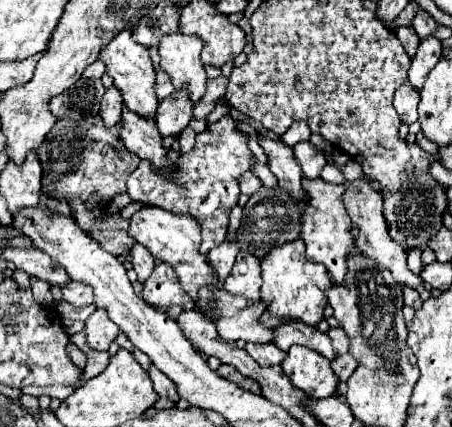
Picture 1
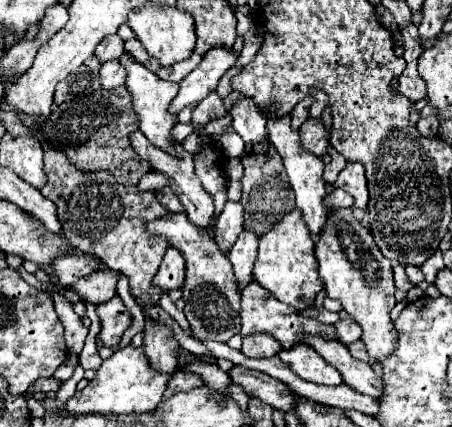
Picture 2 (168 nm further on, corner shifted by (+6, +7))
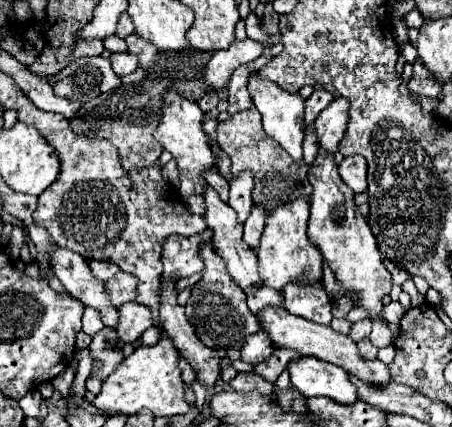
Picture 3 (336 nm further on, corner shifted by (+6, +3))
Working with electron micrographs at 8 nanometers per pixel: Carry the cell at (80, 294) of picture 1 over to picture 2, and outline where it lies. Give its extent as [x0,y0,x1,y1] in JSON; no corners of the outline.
[74,268,120,304]

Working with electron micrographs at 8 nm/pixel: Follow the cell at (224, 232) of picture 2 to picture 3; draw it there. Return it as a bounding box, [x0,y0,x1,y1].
[228,172,254,224]

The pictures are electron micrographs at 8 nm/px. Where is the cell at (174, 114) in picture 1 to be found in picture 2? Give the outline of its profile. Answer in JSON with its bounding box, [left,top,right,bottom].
[172,48,238,114]

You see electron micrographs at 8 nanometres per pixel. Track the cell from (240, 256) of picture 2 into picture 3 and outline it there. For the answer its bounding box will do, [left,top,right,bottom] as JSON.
[244,208,266,250]

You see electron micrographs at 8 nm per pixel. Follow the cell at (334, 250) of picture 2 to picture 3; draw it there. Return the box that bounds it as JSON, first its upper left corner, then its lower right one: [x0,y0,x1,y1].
[308,152,392,320]

